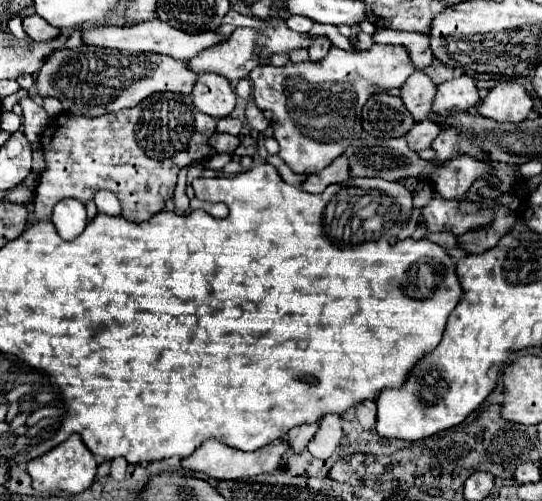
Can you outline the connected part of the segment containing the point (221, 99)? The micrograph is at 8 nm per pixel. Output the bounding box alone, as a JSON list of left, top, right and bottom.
[192,74,236,118]

